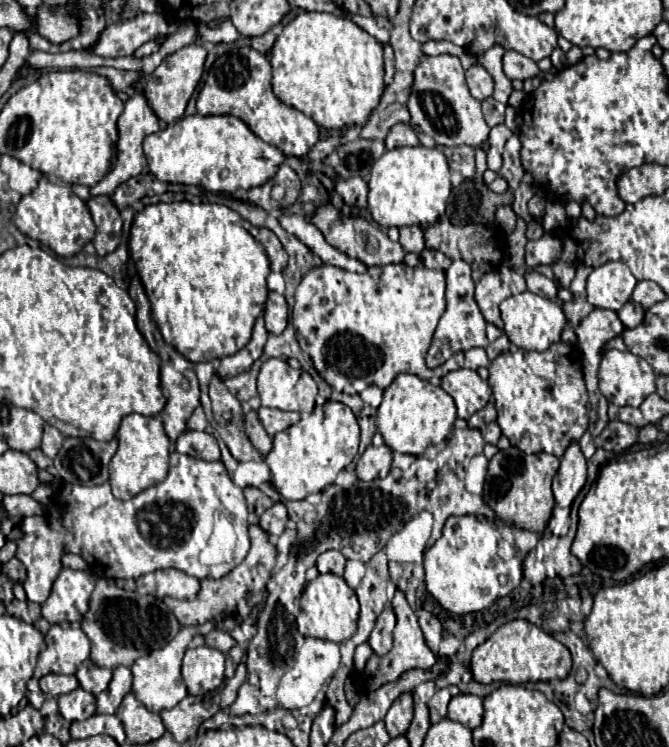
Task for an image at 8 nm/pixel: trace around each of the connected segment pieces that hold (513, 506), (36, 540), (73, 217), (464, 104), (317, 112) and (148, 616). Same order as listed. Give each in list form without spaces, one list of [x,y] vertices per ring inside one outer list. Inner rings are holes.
[[[518,448],[500,450],[488,464],[486,484],[484,484],[484,502],[496,512],[498,518],[512,522],[520,530],[542,532],[552,516],[554,496],[552,496],[552,478],[556,476],[560,460],[554,454],[530,454],[526,456]]]
[[[172,452],[170,454],[170,470],[168,470],[168,478],[144,492],[140,492],[138,496],[134,496],[128,502],[116,500],[112,496],[110,484],[104,482],[100,486],[82,486],[82,484],[66,484],[60,492],[58,498],[54,502],[54,506],[40,516],[24,516],[20,520],[20,528],[22,528],[22,536],[16,538],[16,558],[26,566],[26,580],[22,582],[28,600],[42,604],[52,588],[54,578],[58,576],[60,568],[62,568],[62,558],[68,552],[74,552],[78,556],[82,556],[90,566],[100,566],[104,564],[104,576],[114,576],[114,578],[140,578],[148,572],[160,570],[160,568],[176,568],[182,570],[194,578],[222,578],[226,576],[234,566],[238,566],[250,549],[249,538],[249,522],[248,507],[244,494],[240,488],[236,488],[236,484],[230,480],[226,468],[222,462],[204,462],[186,454],[178,454]],[[216,510],[226,512],[226,516],[230,518],[230,522],[236,528],[236,536],[238,536],[238,544],[236,544],[236,552],[234,552],[234,564],[224,564],[224,566],[202,566],[198,564],[198,552],[206,546],[208,538],[210,538],[210,522]],[[128,558],[136,558],[136,568],[126,568],[126,560]]]
[[[42,178],[38,182],[36,190],[22,196],[22,200],[16,206],[14,224],[18,226],[18,230],[22,234],[42,242],[48,248],[52,248],[58,256],[78,254],[84,248],[84,244],[92,242],[92,238],[96,234],[96,226],[92,222],[92,214],[88,212],[86,202],[80,200],[72,192],[72,188],[54,184],[48,178]]]
[[[452,54],[422,56],[420,64],[414,70],[414,82],[406,106],[412,116],[412,124],[424,136],[430,136],[436,146],[450,146],[450,148],[472,146],[488,152],[490,126],[482,116],[480,102],[474,100],[468,92],[464,80],[464,68],[458,56]]]
[[[300,12],[292,18],[272,48],[272,88],[274,94],[286,104],[310,116],[322,128],[346,128],[366,124],[370,112],[380,102],[384,90],[384,60],[382,44],[366,30],[358,28],[352,20],[326,12]]]
[[[100,578],[90,596],[90,610],[82,618],[82,630],[92,642],[90,660],[102,668],[116,668],[120,664],[132,666],[140,656],[166,646],[178,634],[180,624],[162,600],[156,598],[154,608],[150,598],[118,588],[112,578]]]

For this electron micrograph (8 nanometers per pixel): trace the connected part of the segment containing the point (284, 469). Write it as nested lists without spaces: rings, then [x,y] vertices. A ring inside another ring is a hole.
[[[326,402],[322,408],[314,408],[314,412],[302,418],[298,424],[278,432],[272,440],[272,450],[266,456],[266,464],[272,472],[272,486],[286,500],[304,500],[308,494],[322,492],[326,486],[334,484],[336,476],[354,460],[360,444],[360,427],[354,412],[340,402]]]

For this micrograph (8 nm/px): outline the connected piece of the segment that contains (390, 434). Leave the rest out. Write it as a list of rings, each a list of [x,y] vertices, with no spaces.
[[[404,372],[398,374],[394,382],[384,390],[384,400],[376,414],[376,426],[384,436],[384,442],[394,452],[422,456],[428,446],[446,440],[456,418],[456,404],[452,396],[448,396],[440,386],[432,386],[428,380]]]

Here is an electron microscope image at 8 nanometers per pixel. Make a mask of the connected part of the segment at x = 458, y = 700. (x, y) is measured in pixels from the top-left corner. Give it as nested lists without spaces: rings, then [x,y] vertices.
[[[458,694],[450,700],[450,706],[448,706],[450,720],[456,720],[456,722],[468,726],[470,730],[474,730],[482,724],[482,716],[484,716],[482,698],[474,696],[474,694]]]

